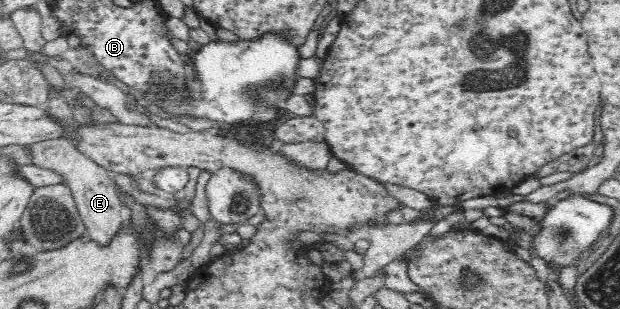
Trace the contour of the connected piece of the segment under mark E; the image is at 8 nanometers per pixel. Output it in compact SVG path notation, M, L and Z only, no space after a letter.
M66 138L34 143L31 145L33 155L35 155L33 163L62 174L64 184L71 189L79 216L89 238L98 243L100 247L108 247L108 243L120 233L125 223L120 213L124 205L121 192L117 184L109 178L107 170L86 157L81 150L75 147L75 144L76 142L66 140Z

